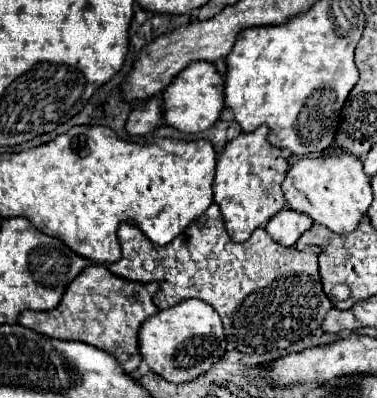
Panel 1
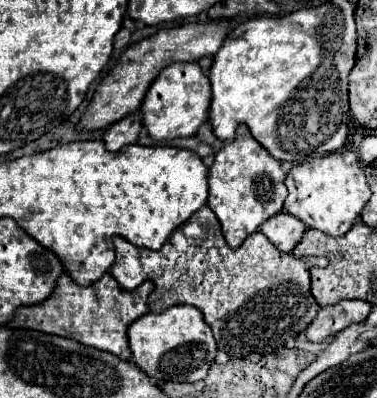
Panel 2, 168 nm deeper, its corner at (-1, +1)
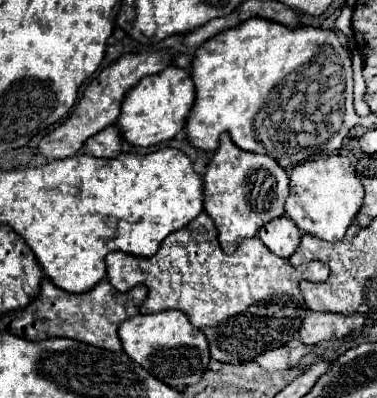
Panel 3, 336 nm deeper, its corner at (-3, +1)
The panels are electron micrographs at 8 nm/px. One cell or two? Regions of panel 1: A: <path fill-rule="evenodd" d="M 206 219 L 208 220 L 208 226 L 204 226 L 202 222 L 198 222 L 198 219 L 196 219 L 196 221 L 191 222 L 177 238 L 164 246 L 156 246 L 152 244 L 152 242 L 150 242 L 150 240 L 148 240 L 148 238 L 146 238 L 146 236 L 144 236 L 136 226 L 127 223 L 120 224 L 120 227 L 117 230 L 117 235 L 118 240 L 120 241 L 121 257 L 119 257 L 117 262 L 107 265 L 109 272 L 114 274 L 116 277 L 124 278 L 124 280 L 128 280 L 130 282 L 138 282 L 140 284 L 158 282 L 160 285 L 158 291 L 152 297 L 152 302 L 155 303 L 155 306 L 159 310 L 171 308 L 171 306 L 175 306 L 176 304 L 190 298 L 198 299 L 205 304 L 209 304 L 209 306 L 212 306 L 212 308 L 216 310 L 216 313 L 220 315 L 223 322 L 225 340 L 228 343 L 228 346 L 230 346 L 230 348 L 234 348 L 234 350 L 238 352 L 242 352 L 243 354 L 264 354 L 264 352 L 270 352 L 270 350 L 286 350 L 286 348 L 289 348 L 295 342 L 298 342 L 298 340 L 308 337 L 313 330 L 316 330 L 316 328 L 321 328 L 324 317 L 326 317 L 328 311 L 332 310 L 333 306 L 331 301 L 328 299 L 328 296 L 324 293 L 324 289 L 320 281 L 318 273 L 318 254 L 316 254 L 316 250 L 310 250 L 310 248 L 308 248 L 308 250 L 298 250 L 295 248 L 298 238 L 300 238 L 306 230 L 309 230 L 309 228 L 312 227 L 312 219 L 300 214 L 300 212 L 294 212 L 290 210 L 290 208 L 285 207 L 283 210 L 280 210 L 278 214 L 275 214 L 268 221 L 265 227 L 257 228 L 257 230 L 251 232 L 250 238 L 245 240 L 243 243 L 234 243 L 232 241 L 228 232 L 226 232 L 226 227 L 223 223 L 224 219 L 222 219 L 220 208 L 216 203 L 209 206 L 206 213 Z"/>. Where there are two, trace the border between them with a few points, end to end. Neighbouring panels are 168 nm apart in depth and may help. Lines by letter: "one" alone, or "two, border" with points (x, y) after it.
A: two, border (265, 227), (265, 231), (278, 243), (294, 247)

